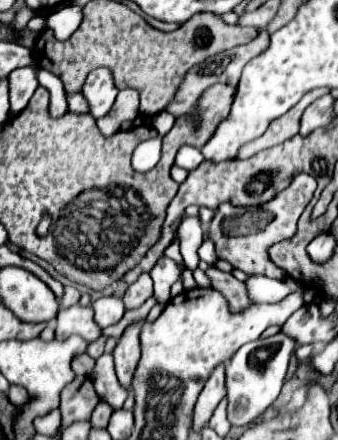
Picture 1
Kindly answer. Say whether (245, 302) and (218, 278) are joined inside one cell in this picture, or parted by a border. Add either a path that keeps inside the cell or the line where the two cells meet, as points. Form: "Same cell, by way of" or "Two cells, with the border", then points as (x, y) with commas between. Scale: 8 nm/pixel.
Same cell, by way of (233, 287)

